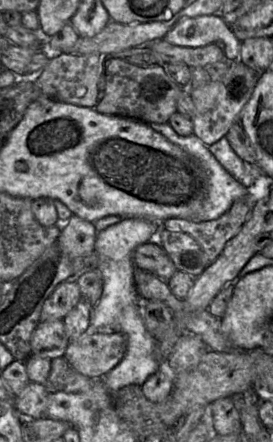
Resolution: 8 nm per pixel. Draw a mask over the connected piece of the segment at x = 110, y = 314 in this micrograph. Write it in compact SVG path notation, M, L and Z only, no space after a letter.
M126 218L104 231L97 232L95 251L99 260L97 269L103 277L103 292L99 302L93 307L91 329L102 333L121 333L127 339L123 359L104 377L110 392L131 384L142 386L164 363L159 354L158 343L147 330L141 315L143 301L135 287L135 267L132 260L135 248L153 241L159 231L159 226L145 219Z

